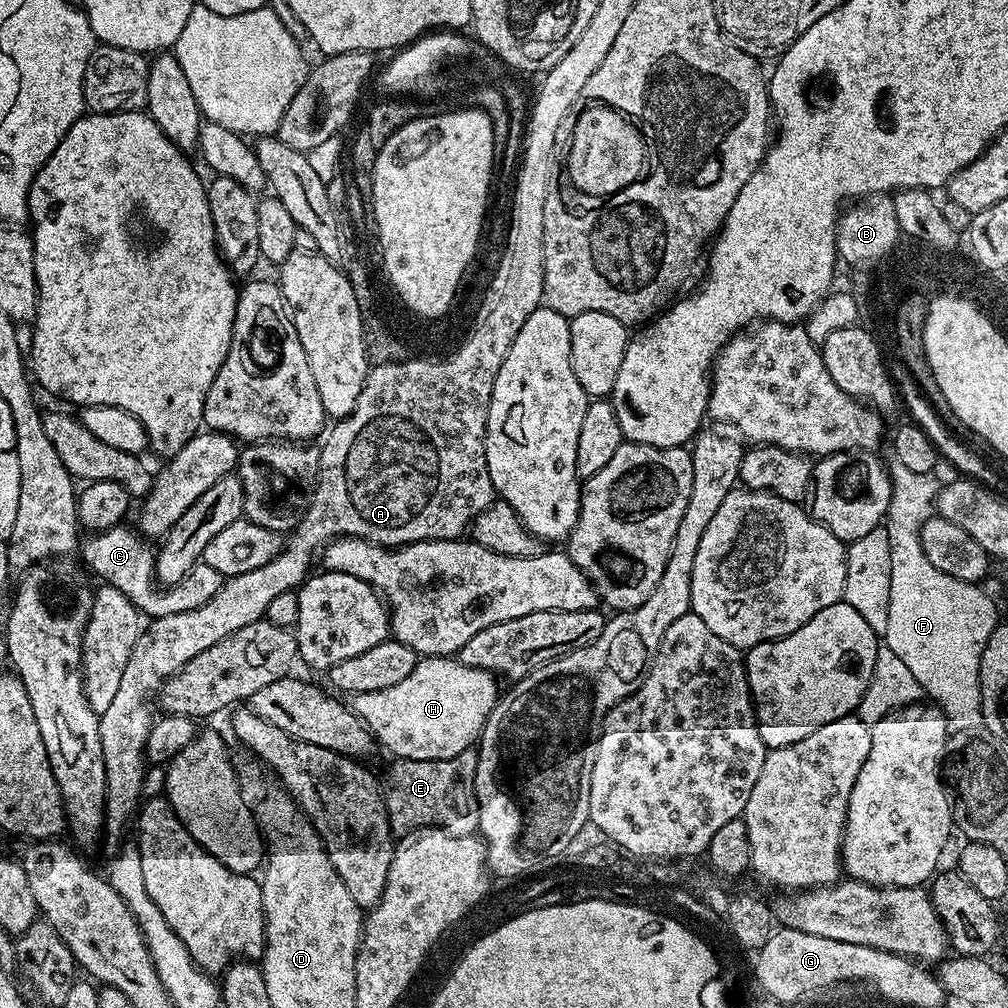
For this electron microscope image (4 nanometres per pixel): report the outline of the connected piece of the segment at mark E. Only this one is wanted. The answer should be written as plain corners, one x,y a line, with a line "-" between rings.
468,749
452,759
397,759
382,784
388,825
397,837
415,828
443,828
451,836
471,836
480,826
480,803
476,801
477,751

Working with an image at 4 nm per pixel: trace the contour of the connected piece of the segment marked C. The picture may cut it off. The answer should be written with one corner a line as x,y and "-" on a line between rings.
121,526
89,535
83,541
82,552
84,548
85,561
83,560
83,563
86,565
87,571
93,577
96,575
97,581
114,586
114,590
122,590
122,594
126,594
126,598
130,598
130,602
136,607
137,612
145,617
155,618
166,614
186,614
186,610
198,610
198,606
206,606
206,602
210,598
214,598
214,594
218,594
218,590
224,585
226,577
218,574
218,570
214,570
214,566
201,562
190,570
190,574
186,574
186,578
182,578
182,582
171,586
158,586
156,557
153,549
144,548
144,544
146,544
145,537
141,536
139,531
132,529
131,532
128,526

